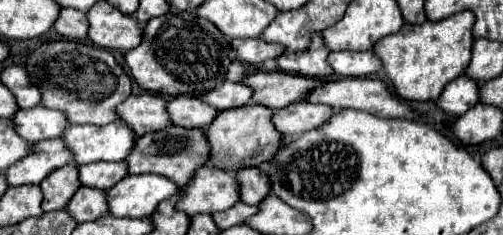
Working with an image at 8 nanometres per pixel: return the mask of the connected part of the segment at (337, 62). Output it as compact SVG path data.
M336 51L328 57L334 73L342 77L366 77L382 67L374 51Z

